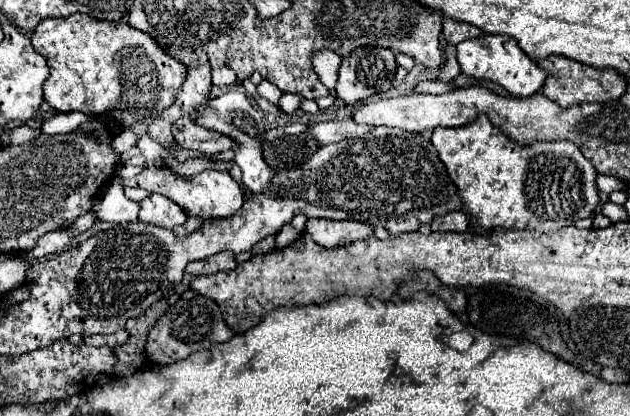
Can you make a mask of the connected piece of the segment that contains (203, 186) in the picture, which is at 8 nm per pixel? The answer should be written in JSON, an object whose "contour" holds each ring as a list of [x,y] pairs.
{"contour":[[[145,169],[137,177],[129,181],[131,187],[141,187],[149,193],[159,193],[169,197],[173,203],[177,203],[187,217],[201,217],[203,221],[207,219],[227,219],[239,211],[243,205],[243,191],[239,183],[227,173],[227,171],[203,171],[195,175],[193,179],[183,179],[177,173],[171,173],[169,169]]]}

